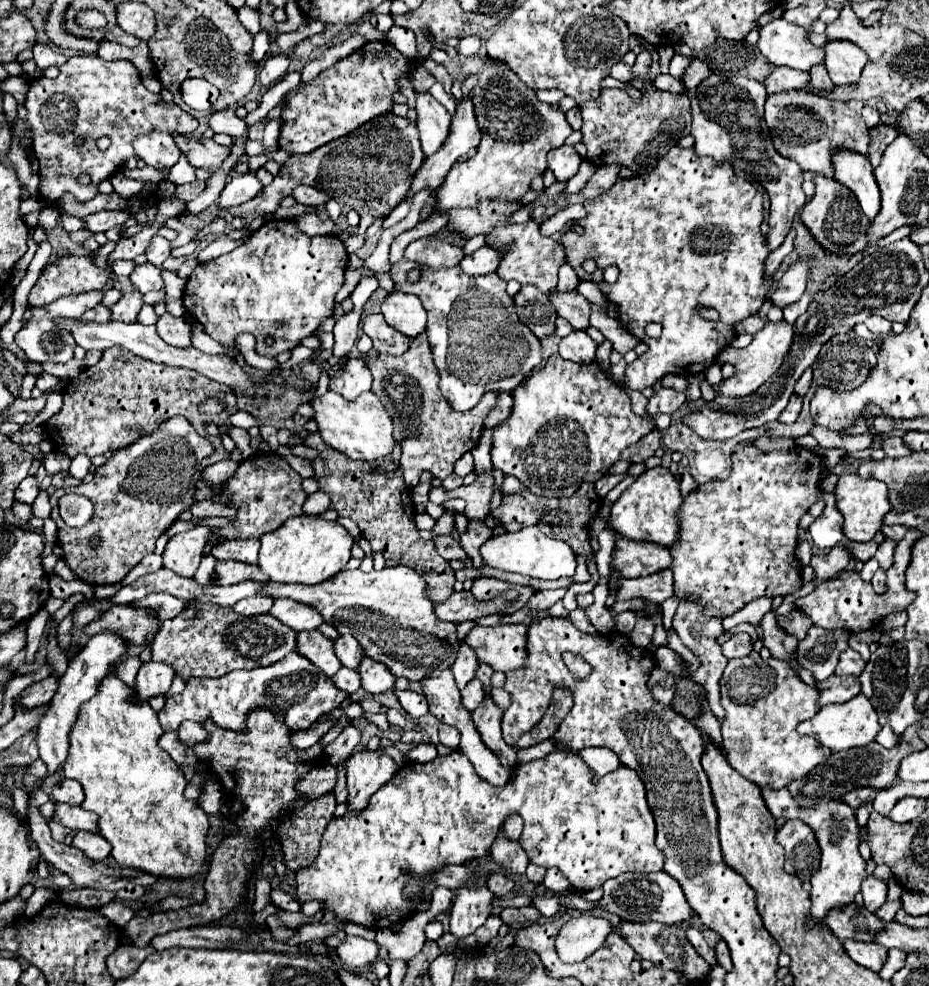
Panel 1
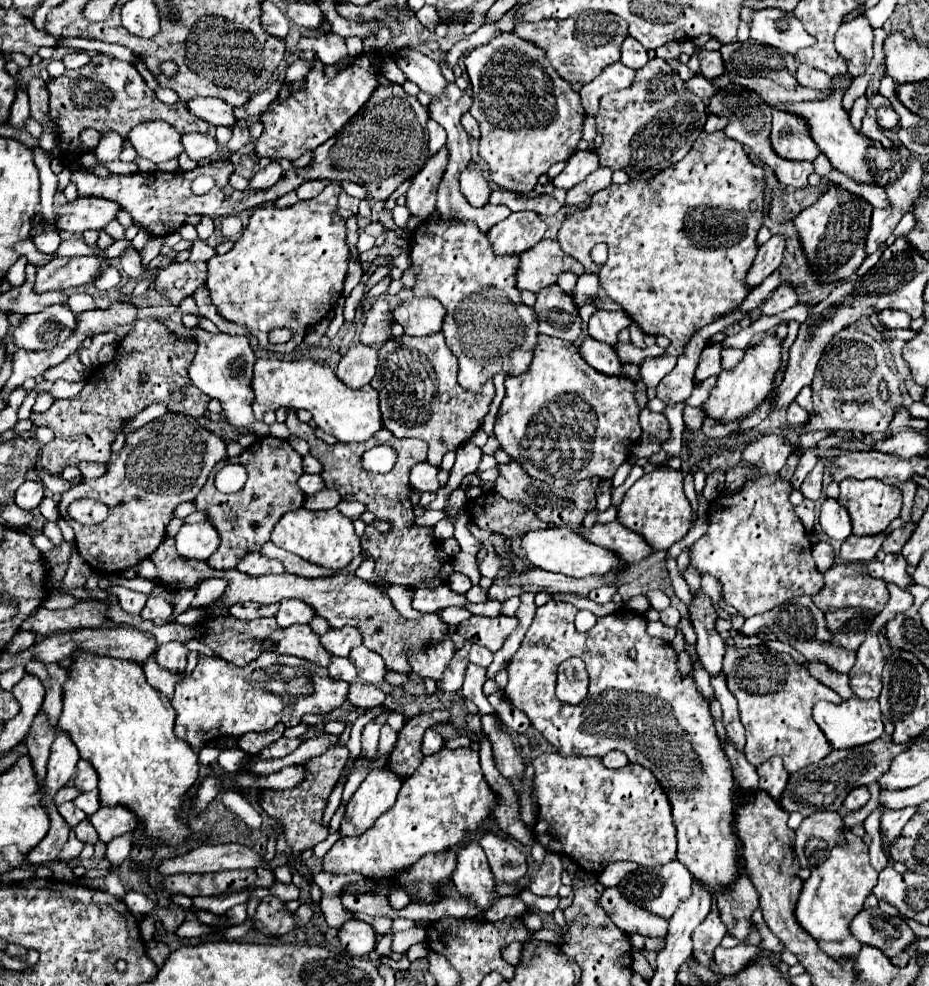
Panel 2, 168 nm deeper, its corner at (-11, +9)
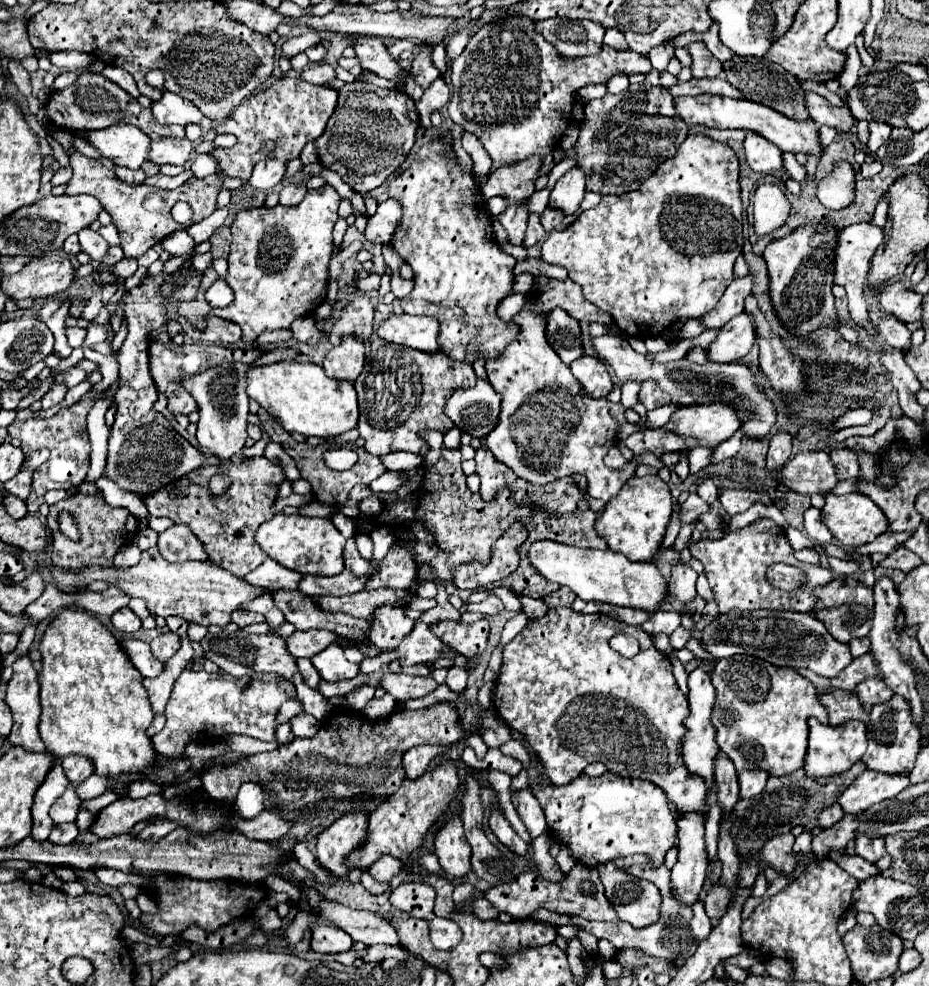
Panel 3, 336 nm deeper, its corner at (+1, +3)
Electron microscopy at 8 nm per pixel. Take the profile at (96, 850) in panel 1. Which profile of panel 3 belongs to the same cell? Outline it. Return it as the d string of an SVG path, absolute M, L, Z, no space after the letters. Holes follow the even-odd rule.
M72 822L72 824L62 824L62 826L54 826L52 834L48 836L50 842L54 844L72 844L76 838L78 838L78 826Z

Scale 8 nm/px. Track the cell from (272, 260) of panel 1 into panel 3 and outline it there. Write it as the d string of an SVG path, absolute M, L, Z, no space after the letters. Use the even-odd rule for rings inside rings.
M322 186L318 190L310 190L304 200L294 208L246 208L240 210L230 224L232 232L232 246L230 246L230 258L228 258L228 274L226 280L230 282L230 288L234 292L234 300L226 308L211 308L205 299L205 293L214 284L214 268L208 268L204 272L202 284L198 288L196 297L191 302L178 304L178 314L184 316L198 330L206 326L205 318L209 314L226 318L230 322L236 322L242 328L242 340L254 342L264 330L280 330L290 328L290 324L300 316L310 316L316 312L316 308L326 298L326 282L328 282L328 262L332 258L332 228L338 220L338 204L340 196L332 186Z

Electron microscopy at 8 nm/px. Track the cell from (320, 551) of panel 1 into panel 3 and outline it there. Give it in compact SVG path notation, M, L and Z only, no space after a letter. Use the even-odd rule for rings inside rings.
M276 514L272 520L264 522L258 528L256 540L272 560L276 560L288 570L296 570L300 574L312 574L312 576L336 576L344 570L342 550L344 550L346 538L342 538L342 534L336 530L330 518Z

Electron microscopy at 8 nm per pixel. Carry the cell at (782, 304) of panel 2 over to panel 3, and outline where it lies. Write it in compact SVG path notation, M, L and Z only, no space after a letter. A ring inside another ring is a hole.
M740 314L732 318L712 344L706 348L706 356L710 362L736 362L744 358L754 344L754 320L748 314Z

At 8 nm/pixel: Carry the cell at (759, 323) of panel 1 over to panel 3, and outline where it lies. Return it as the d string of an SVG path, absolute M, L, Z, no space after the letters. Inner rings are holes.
M642 382L638 392L638 402L642 402L648 410L654 410L670 404L670 398L666 398L666 394L662 394L658 386L654 386L654 382Z

